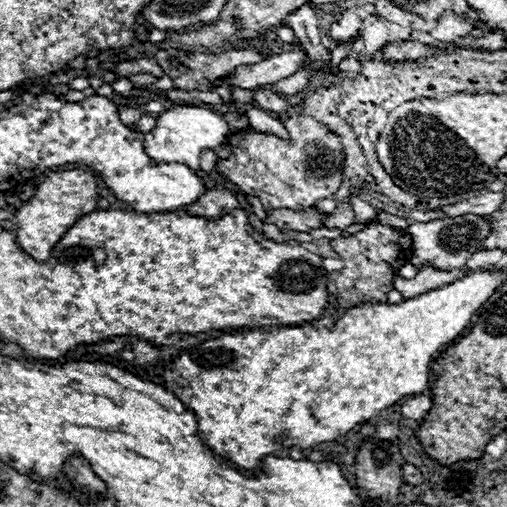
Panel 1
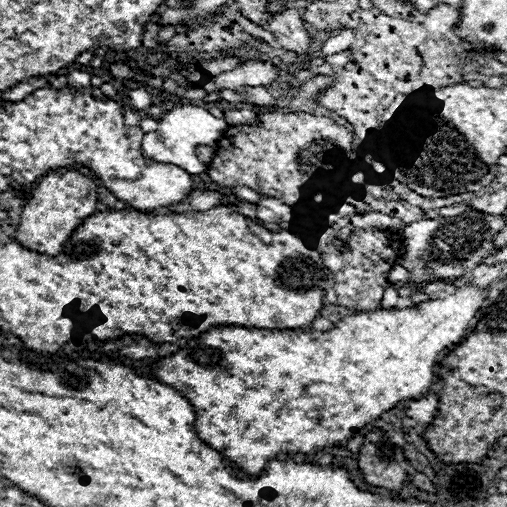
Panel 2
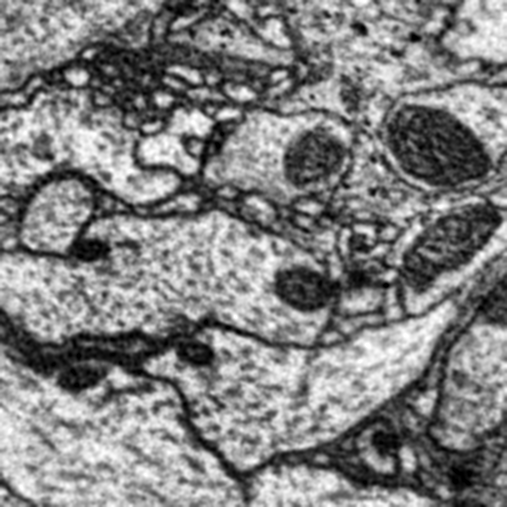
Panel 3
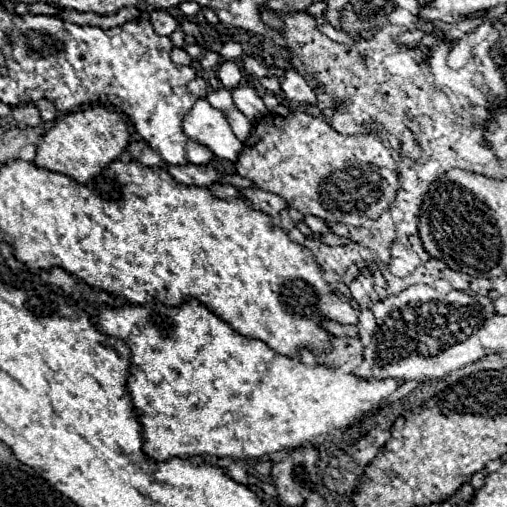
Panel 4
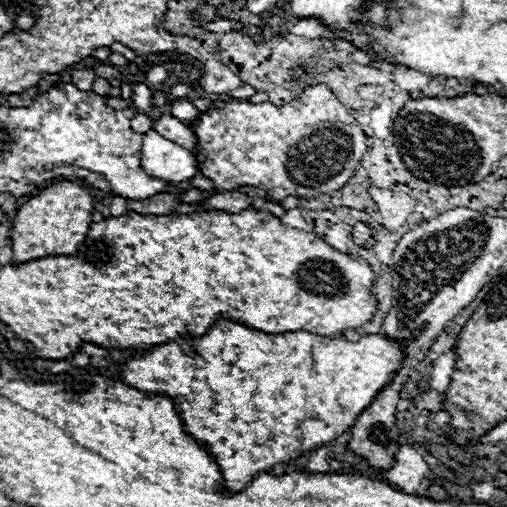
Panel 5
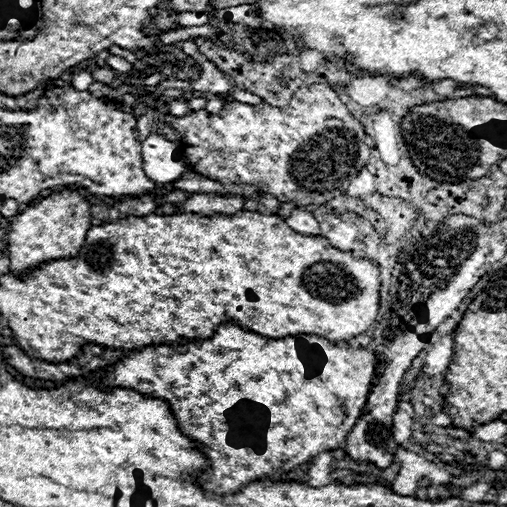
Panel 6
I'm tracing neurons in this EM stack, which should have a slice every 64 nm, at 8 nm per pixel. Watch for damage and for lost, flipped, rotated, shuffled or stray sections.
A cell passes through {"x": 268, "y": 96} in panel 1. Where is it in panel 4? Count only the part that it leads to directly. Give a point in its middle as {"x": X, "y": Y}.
{"x": 293, "y": 85}

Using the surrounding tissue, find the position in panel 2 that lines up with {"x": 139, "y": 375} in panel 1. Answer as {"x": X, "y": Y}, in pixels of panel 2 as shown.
{"x": 139, "y": 370}

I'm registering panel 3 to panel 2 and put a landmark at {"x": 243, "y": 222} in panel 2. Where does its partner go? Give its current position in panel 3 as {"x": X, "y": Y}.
{"x": 238, "y": 225}

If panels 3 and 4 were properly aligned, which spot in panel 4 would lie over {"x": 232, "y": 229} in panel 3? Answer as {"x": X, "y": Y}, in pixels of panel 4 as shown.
{"x": 249, "y": 222}

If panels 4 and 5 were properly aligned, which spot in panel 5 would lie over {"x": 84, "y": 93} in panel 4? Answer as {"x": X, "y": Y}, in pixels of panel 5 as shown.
{"x": 35, "y": 172}

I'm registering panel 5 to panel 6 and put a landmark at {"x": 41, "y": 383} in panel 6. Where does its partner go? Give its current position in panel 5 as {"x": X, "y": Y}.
{"x": 44, "y": 383}

